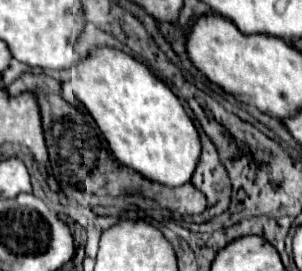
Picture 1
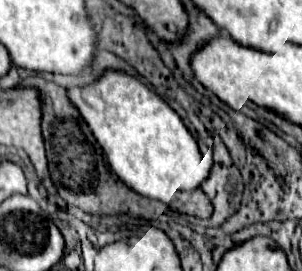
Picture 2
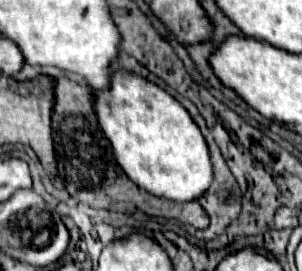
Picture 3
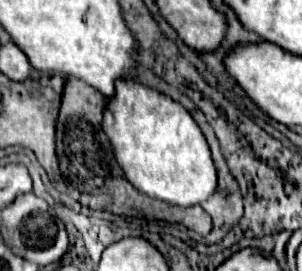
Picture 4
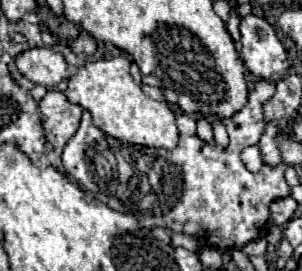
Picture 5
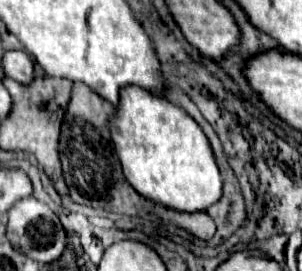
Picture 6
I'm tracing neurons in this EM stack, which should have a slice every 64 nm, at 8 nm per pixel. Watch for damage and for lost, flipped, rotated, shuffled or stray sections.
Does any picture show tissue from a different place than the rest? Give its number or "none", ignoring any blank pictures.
5

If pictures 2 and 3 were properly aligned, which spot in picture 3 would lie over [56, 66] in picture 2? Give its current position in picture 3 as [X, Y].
[61, 59]

